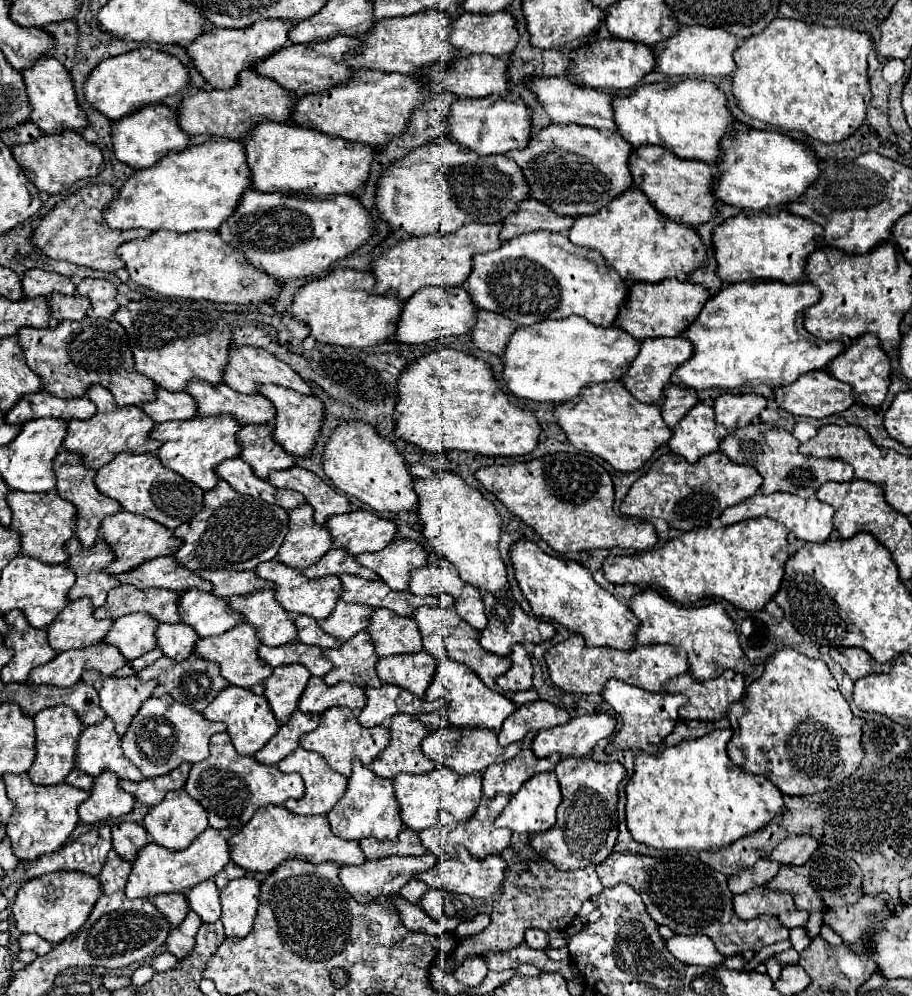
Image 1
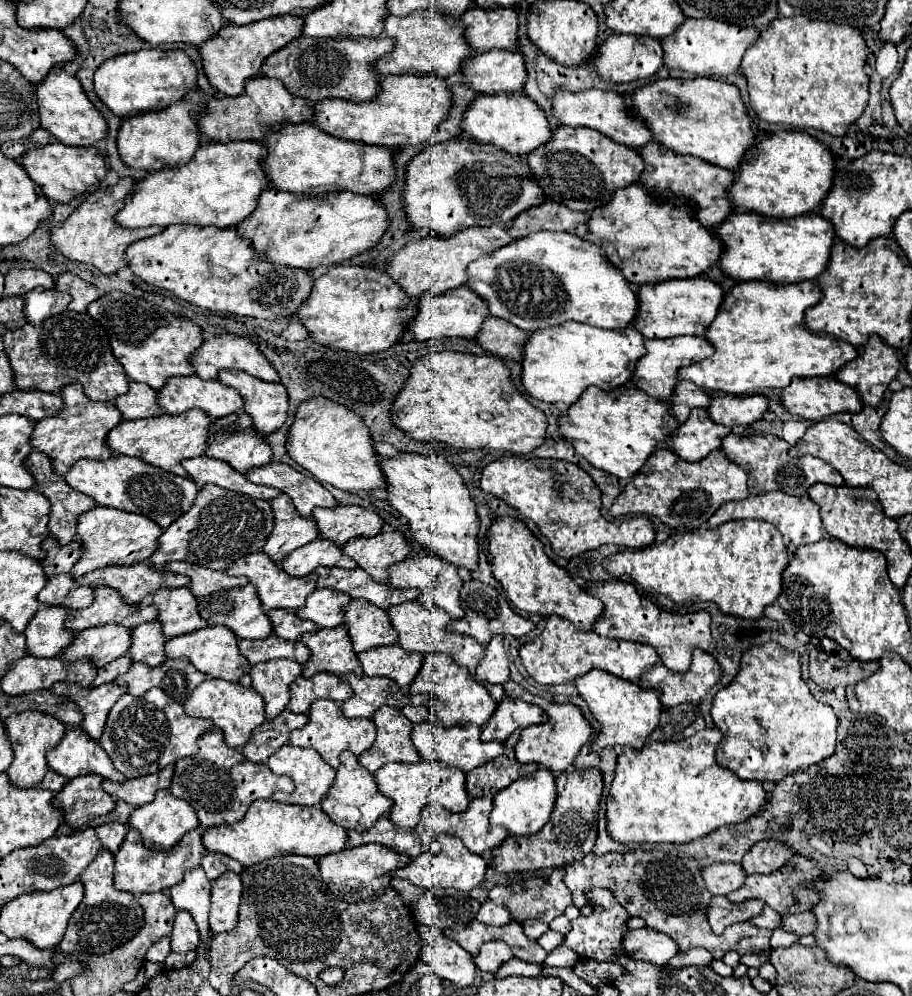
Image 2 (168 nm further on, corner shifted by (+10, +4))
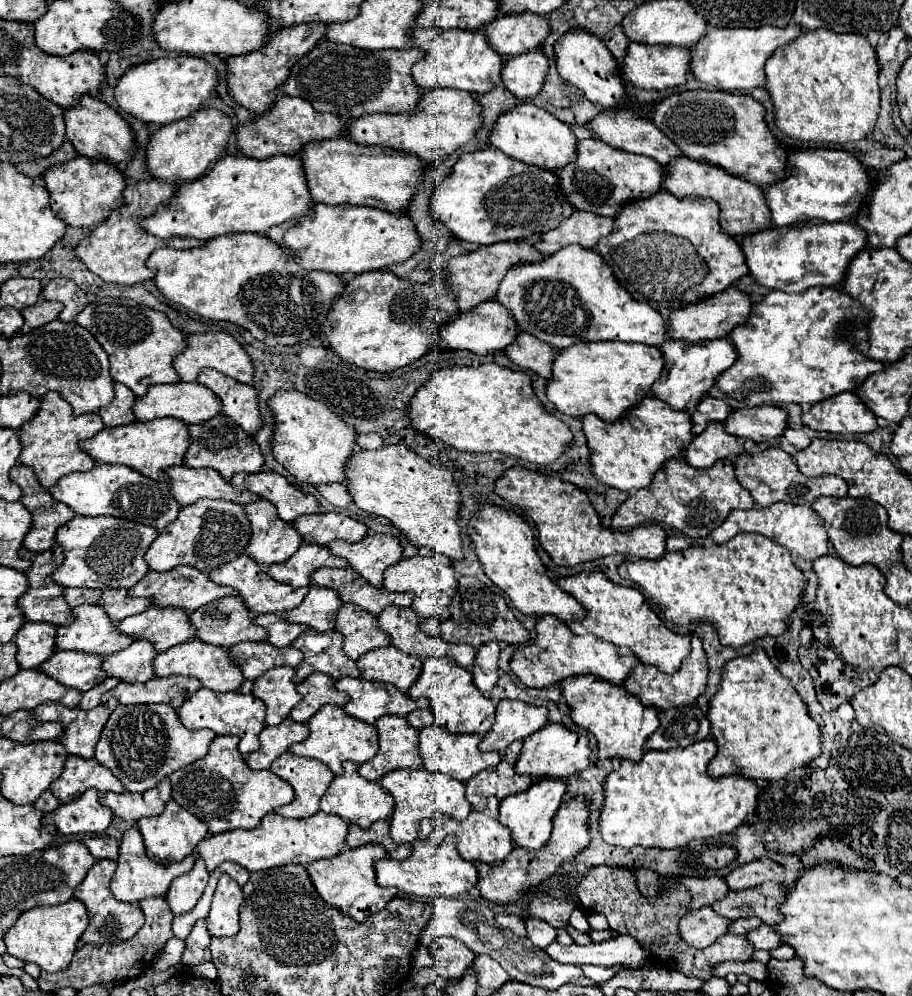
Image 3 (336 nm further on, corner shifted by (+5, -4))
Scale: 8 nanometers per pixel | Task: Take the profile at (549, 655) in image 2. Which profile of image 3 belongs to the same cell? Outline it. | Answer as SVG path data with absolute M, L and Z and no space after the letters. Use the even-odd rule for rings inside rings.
M553 615L537 619L537 637L527 647L519 649L511 659L511 669L519 677L519 681L527 687L551 687L559 685L563 679L571 675L595 675L607 679L615 685L625 683L627 675L640 662L638 657L627 647L615 647L603 639L595 639L595 635L575 635L563 621Z

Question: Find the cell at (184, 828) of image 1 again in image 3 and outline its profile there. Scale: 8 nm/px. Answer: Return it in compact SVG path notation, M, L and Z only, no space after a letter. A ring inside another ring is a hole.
M173 799L165 803L165 811L161 815L139 819L137 827L139 827L141 835L143 835L143 841L145 841L145 847L147 847L147 855L151 859L165 861L165 863L185 859L185 855L191 855L195 851L197 843L203 837L207 837L207 825L203 821L199 821L195 815L191 815L187 809L179 807Z

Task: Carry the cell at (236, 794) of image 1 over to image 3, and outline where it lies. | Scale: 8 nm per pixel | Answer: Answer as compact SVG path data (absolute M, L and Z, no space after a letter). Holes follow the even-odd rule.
M237 735L215 737L209 745L209 753L203 759L171 775L173 799L181 807L191 811L195 817L205 821L209 833L253 829L265 813L295 799L293 787L287 781L279 779L273 771L249 769L241 753L237 751L237 743L239 743Z

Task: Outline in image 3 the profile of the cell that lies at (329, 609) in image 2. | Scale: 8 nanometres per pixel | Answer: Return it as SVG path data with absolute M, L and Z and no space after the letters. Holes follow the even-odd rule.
M311 585L303 603L297 609L287 611L283 617L291 623L305 623L313 627L315 631L325 633L325 631L335 629L337 611L341 609L341 605L343 601L333 589Z

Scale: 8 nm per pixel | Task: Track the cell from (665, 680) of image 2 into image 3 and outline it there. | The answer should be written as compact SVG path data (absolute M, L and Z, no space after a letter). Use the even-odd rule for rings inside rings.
M697 635L691 637L691 655L681 663L681 669L673 675L665 675L661 673L657 667L651 665L639 665L635 667L635 671L631 671L631 675L627 677L627 683L623 683L623 687L637 695L641 699L643 705L655 707L655 709L675 709L675 707L685 707L689 703L695 703L697 697L705 691L707 687L707 655L703 651L701 639Z

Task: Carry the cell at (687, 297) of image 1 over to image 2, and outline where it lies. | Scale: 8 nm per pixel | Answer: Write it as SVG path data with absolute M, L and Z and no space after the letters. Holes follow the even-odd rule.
M706 277L694 279L672 279L668 283L658 285L640 285L638 293L638 317L634 327L646 339L662 339L662 337L678 337L678 335L704 335L704 331L714 321L718 307L724 301L724 291L718 283Z

